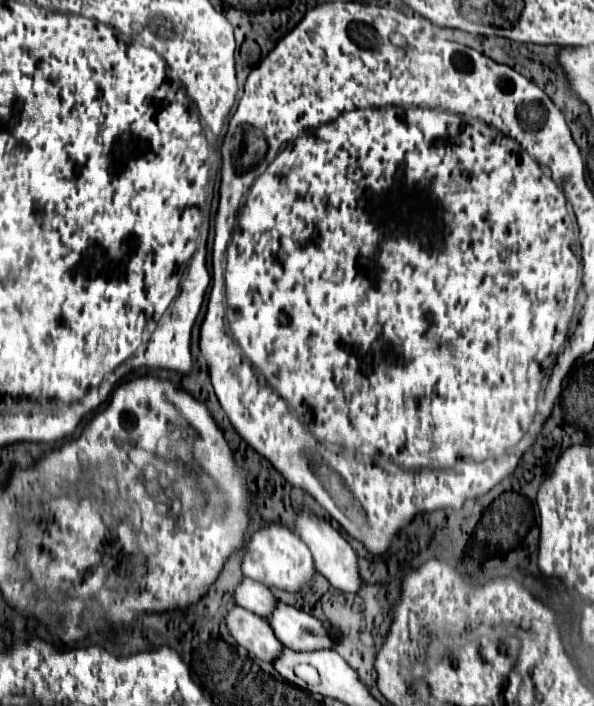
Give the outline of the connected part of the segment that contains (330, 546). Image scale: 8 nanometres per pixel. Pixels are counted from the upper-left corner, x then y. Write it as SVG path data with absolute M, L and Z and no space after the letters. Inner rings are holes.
M301 511L295 517L295 527L297 527L297 535L305 541L305 545L311 549L317 571L339 591L343 593L359 593L363 587L363 577L359 571L359 563L357 563L357 555L353 551L353 547L341 537L339 531L335 531L325 519L319 519L317 515L311 515L309 511Z

